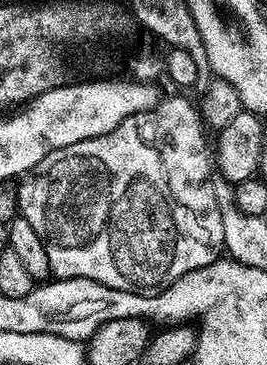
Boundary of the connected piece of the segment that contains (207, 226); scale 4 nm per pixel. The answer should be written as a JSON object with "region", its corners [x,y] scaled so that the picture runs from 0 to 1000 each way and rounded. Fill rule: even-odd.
{"region":[[[659,258],[674,263],[637,263],[629,268],[610,266],[596,271],[584,288],[566,299],[547,299],[547,304],[517,307],[494,318],[472,318],[457,329],[453,340],[442,342],[442,351],[427,351],[419,362],[401,364],[390,373],[363,373],[337,384],[296,384],[285,395],[262,395],[258,403],[217,405],[206,416],[187,416],[169,436],[150,438],[127,460],[112,463],[94,474],[64,501],[64,526],[67,526],[67,573],[71,589],[105,603],[116,616],[124,616],[127,636],[139,638],[142,652],[157,658],[165,699],[176,707],[176,723],[184,734],[184,748],[206,762],[318,762],[322,767],[352,767],[367,778],[397,778],[397,789],[442,789],[446,795],[506,795],[513,800],[596,800],[618,795],[622,786],[644,784],[652,767],[667,767],[682,756],[697,756],[697,745],[727,745],[749,732],[783,729],[801,715],[813,715],[839,685],[839,622],[831,616],[831,592],[824,592],[824,575],[816,559],[809,556],[801,523],[794,510],[783,501],[783,493],[794,479],[794,455],[787,447],[787,411],[772,405],[772,384],[764,378],[764,359],[757,342],[757,323],[745,310],[745,299],[730,290],[730,282],[719,282],[682,266],[693,260]]]}

